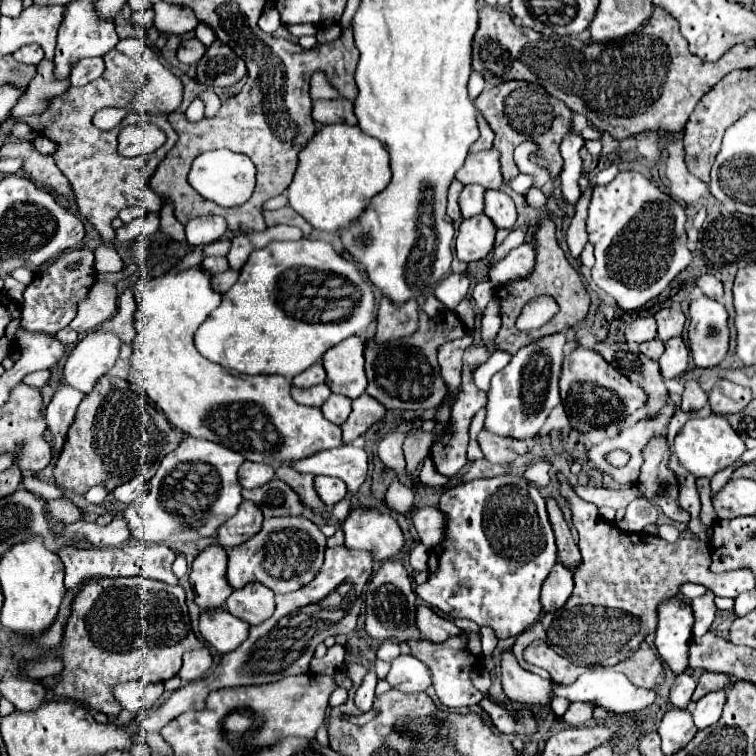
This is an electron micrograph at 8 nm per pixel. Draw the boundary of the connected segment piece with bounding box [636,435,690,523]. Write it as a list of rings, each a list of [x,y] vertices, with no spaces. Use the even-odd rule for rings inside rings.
[[[658,435],[658,439],[650,439],[650,443],[642,449],[642,467],[636,487],[642,491],[646,499],[650,499],[654,505],[658,505],[666,517],[688,523],[690,515],[680,513],[678,505],[678,493],[680,483],[676,473],[668,467],[670,463],[670,445],[666,441],[666,435]]]

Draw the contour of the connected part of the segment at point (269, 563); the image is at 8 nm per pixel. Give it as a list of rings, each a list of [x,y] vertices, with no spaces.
[[[274,517],[264,519],[262,529],[246,543],[228,551],[226,579],[234,589],[260,581],[274,593],[290,593],[308,585],[322,567],[326,537],[318,525],[306,517]]]

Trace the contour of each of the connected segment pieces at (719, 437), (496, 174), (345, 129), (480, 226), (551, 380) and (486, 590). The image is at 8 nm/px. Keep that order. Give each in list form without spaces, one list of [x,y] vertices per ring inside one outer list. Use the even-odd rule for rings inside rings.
[[[710,415],[710,417],[704,417],[704,419],[700,419],[700,417],[688,419],[684,423],[684,427],[678,431],[672,449],[674,449],[674,455],[678,457],[678,461],[694,477],[712,477],[720,469],[732,465],[746,451],[746,445],[742,443],[742,439],[738,439],[736,431],[730,427],[726,417]]]
[[[488,149],[488,151],[470,153],[466,157],[462,169],[458,169],[456,179],[462,185],[478,183],[484,189],[500,189],[506,181],[504,181],[502,171],[500,171],[500,155],[498,155],[498,151]]]
[[[324,125],[298,153],[298,167],[288,187],[288,205],[316,229],[336,233],[340,227],[348,227],[366,209],[370,199],[390,183],[390,177],[392,173],[388,167],[388,151],[378,139],[366,135],[358,125]]]
[[[484,213],[462,221],[456,235],[456,255],[464,263],[480,261],[494,249],[496,227]]]
[[[564,333],[530,343],[522,347],[512,357],[512,361],[492,377],[486,403],[486,421],[484,421],[486,431],[494,435],[508,435],[520,441],[538,437],[550,411],[556,405],[560,405],[558,377],[564,359],[564,343],[566,343]]]
[[[504,473],[490,479],[472,479],[464,485],[448,489],[440,497],[438,509],[446,515],[446,535],[438,545],[438,553],[430,557],[428,583],[416,587],[418,597],[450,619],[466,617],[480,627],[494,629],[498,639],[518,637],[540,619],[540,587],[552,565],[558,561],[544,497],[522,475]]]

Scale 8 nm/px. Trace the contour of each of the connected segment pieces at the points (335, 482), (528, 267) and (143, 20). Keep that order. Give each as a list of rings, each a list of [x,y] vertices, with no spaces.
[[[316,477],[314,487],[316,487],[316,493],[320,495],[322,503],[326,503],[328,507],[338,503],[346,495],[346,485],[336,477]]]
[[[528,239],[490,267],[490,283],[494,287],[502,287],[506,283],[526,279],[526,275],[532,275],[534,263],[536,263],[536,251],[532,241]]]
[[[148,7],[148,9],[140,11],[140,13],[132,13],[132,19],[134,19],[134,23],[138,23],[140,27],[148,29],[148,27],[154,25],[154,9]]]

